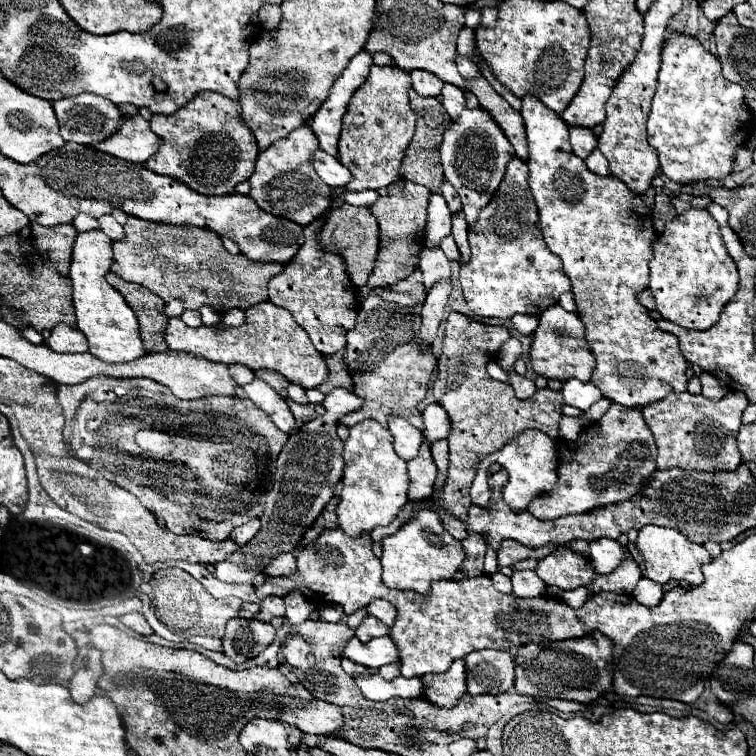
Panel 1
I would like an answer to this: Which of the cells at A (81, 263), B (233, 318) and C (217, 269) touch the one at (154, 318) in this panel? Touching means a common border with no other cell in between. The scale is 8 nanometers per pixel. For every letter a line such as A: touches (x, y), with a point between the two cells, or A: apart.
A: touches (130, 309)
B: apart
C: touches (139, 284)

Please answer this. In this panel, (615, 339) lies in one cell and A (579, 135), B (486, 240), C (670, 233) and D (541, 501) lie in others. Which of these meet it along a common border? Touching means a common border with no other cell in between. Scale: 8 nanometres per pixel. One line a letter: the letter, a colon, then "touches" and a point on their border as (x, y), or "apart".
A: touches (571, 145)
B: touches (540, 230)
C: touches (650, 260)
D: touches (625, 406)

